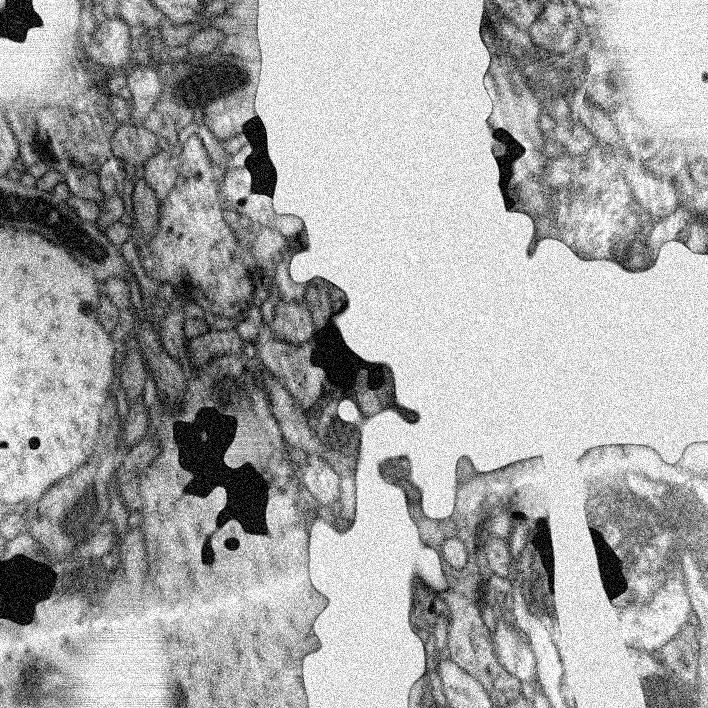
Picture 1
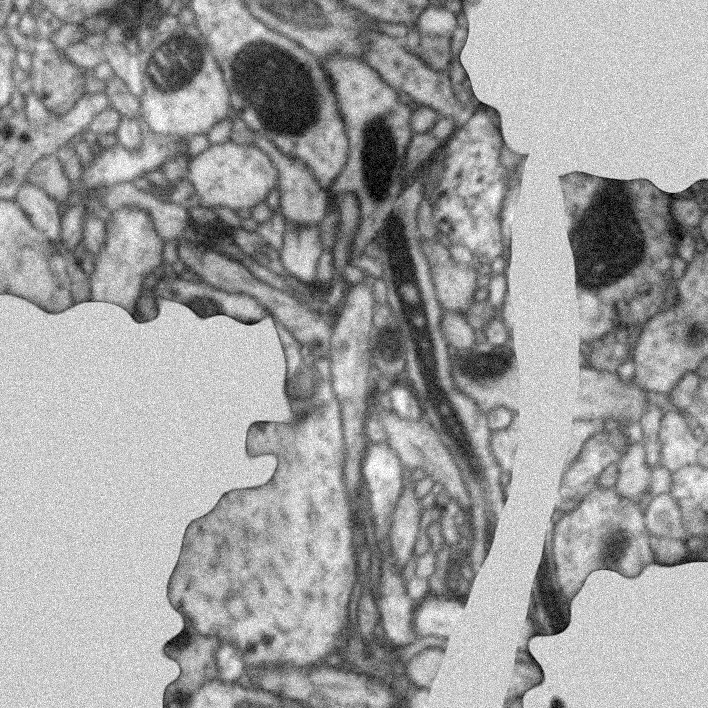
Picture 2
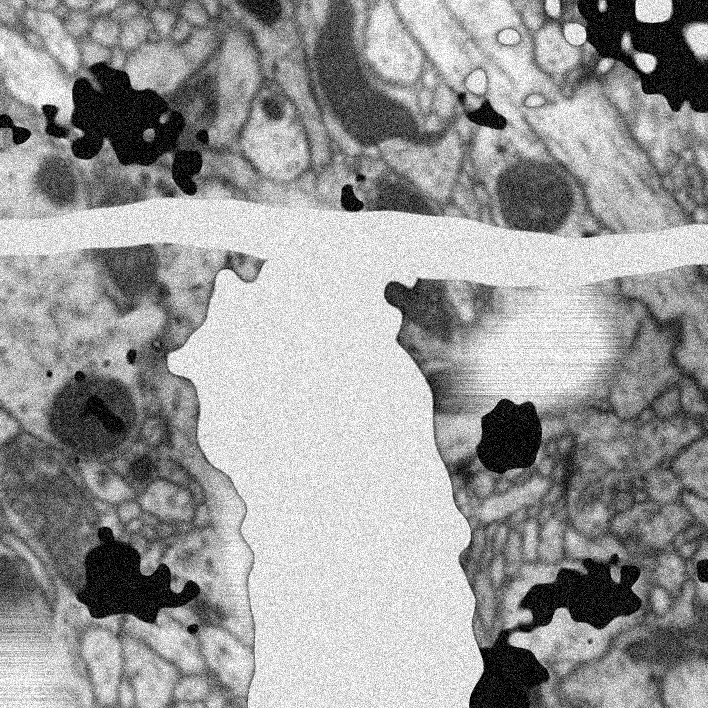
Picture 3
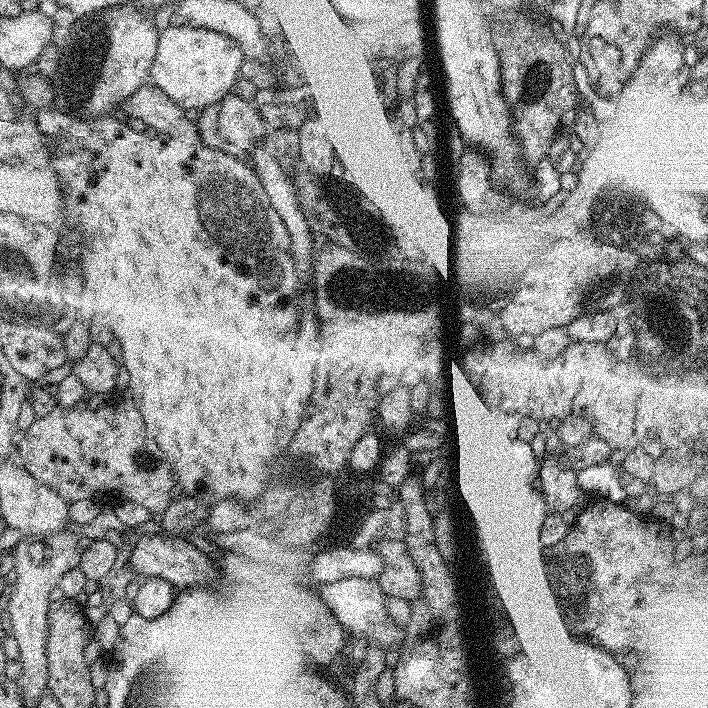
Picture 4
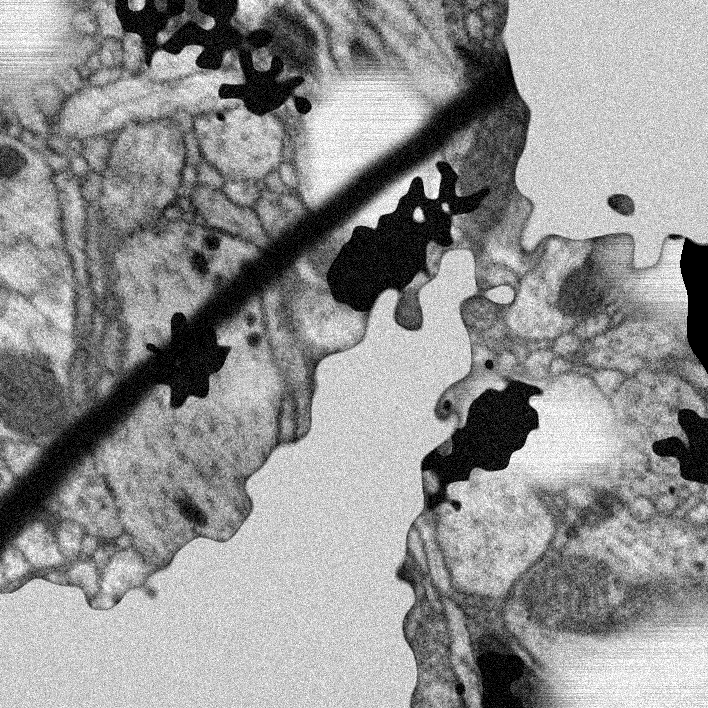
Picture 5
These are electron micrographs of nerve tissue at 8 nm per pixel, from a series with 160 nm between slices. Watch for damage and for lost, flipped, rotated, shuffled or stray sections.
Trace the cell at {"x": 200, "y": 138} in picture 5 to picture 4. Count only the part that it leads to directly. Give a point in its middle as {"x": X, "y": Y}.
{"x": 200, "y": 68}

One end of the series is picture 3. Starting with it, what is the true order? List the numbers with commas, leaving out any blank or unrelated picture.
3, 4, 5, 2, 1

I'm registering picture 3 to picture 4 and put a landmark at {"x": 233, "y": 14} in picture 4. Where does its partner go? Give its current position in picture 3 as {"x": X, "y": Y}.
{"x": 316, "y": 88}

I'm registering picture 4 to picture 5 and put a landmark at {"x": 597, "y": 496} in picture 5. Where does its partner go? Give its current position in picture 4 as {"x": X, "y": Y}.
{"x": 609, "y": 498}

